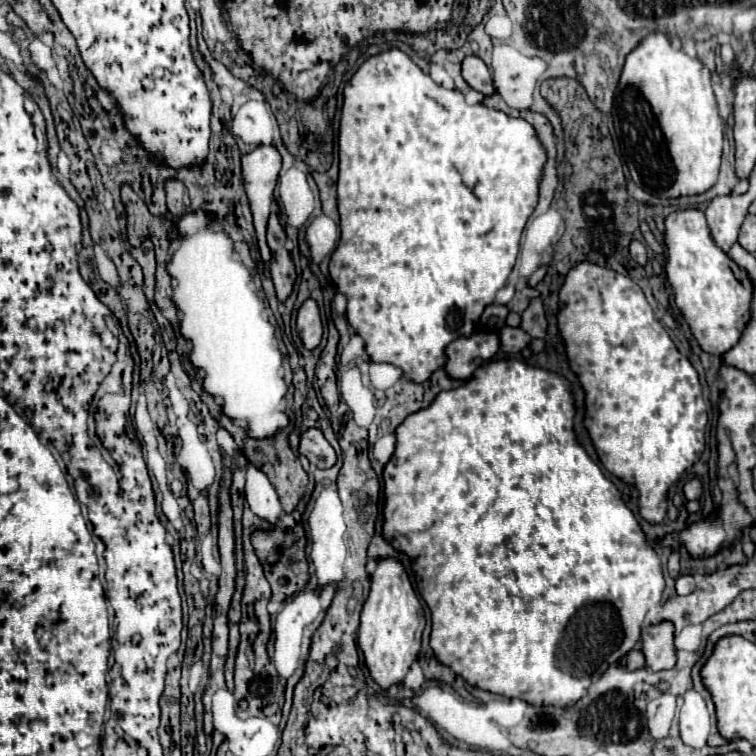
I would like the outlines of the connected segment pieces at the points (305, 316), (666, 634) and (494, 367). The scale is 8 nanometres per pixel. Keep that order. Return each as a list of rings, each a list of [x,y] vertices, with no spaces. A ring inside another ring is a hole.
[[[307,299],[301,305],[301,309],[297,313],[297,331],[299,331],[299,337],[305,345],[305,349],[315,349],[321,343],[323,325],[321,325],[317,303],[313,299]]]
[[[669,621],[645,627],[641,633],[643,645],[641,651],[645,655],[645,665],[651,671],[663,671],[675,667],[675,647],[673,647],[673,625]]]
[[[515,359],[491,361],[479,367],[465,385],[451,391],[441,391],[429,407],[411,413],[395,429],[395,453],[383,469],[383,537],[397,551],[409,555],[411,559],[415,583],[433,619],[431,649],[435,653],[435,659],[441,665],[449,667],[453,673],[461,675],[469,685],[477,685],[479,689],[503,697],[523,699],[533,707],[553,705],[563,709],[575,705],[587,693],[589,685],[597,681],[609,665],[619,661],[619,649],[623,649],[623,633],[641,633],[641,623],[649,605],[659,603],[665,589],[657,553],[647,543],[633,513],[625,507],[617,487],[601,473],[601,469],[577,443],[571,429],[573,415],[573,397],[569,393],[569,383],[563,377],[551,375],[545,369],[531,367]]]

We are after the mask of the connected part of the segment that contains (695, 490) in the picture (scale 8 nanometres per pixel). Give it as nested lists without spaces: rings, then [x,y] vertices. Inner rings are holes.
[[[695,477],[695,479],[689,479],[685,485],[683,485],[683,495],[685,499],[699,499],[701,495],[701,481]]]

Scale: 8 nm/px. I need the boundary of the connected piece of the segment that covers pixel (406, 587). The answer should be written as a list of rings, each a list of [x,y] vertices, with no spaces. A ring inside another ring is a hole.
[[[381,559],[371,577],[371,593],[361,611],[359,649],[373,681],[381,689],[403,683],[411,663],[417,659],[421,647],[421,633],[425,627],[423,607],[411,587],[405,567],[397,559]]]

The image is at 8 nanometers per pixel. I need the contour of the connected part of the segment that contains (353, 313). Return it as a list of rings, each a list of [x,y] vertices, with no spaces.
[[[391,49],[381,55],[367,59],[351,81],[343,89],[343,113],[339,129],[339,179],[337,179],[337,201],[339,201],[339,227],[341,241],[331,255],[329,273],[339,293],[347,297],[347,323],[365,341],[365,351],[373,363],[391,363],[403,371],[415,383],[423,383],[431,373],[445,365],[445,347],[459,339],[469,337],[487,305],[495,301],[495,293],[505,285],[517,253],[519,239],[527,217],[533,213],[539,195],[539,177],[545,165],[545,151],[535,135],[535,129],[523,121],[505,115],[503,111],[487,109],[483,103],[469,105],[465,97],[455,89],[437,85],[427,73],[423,73],[403,51]]]

